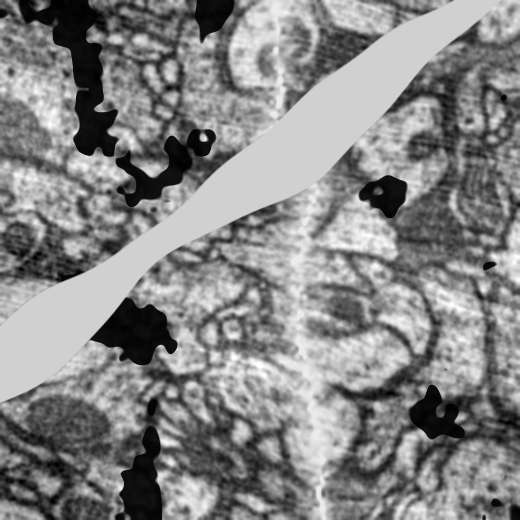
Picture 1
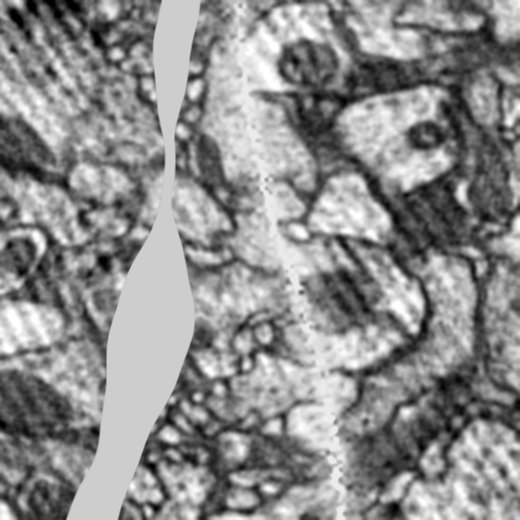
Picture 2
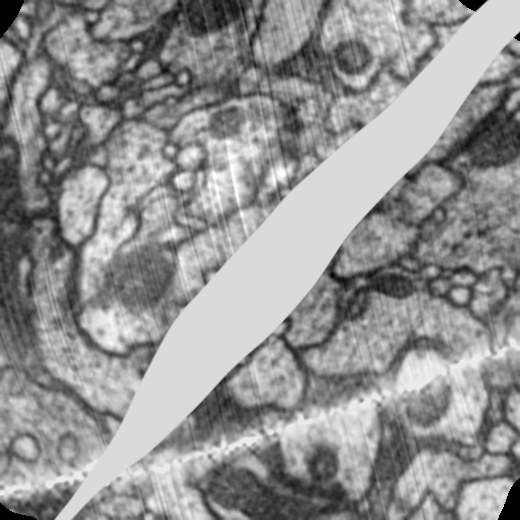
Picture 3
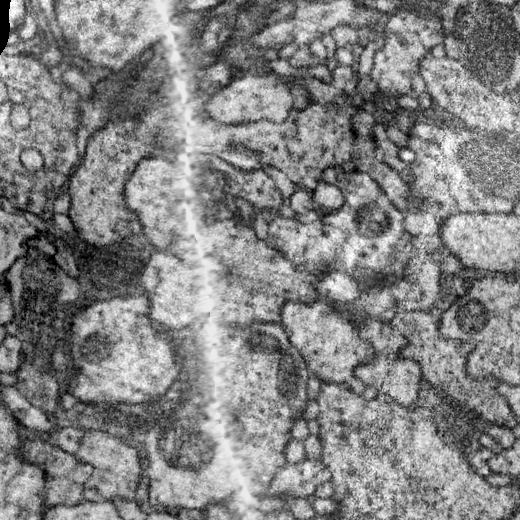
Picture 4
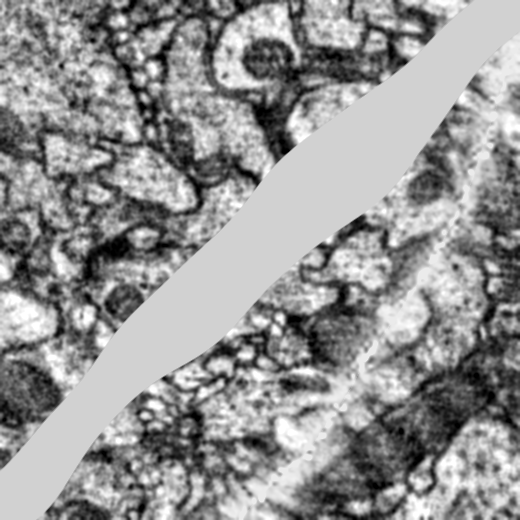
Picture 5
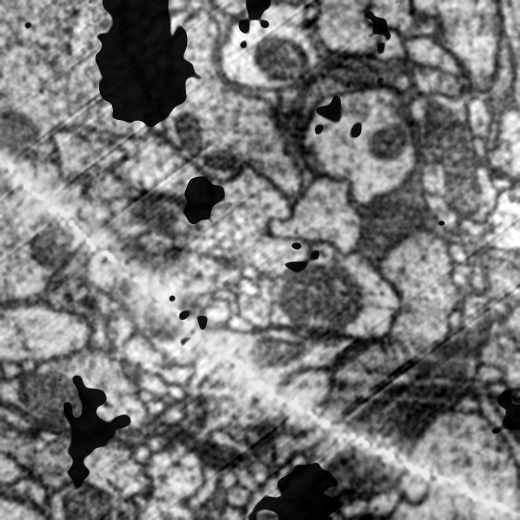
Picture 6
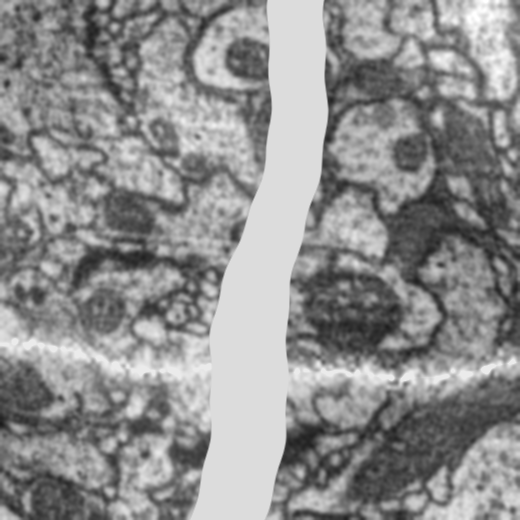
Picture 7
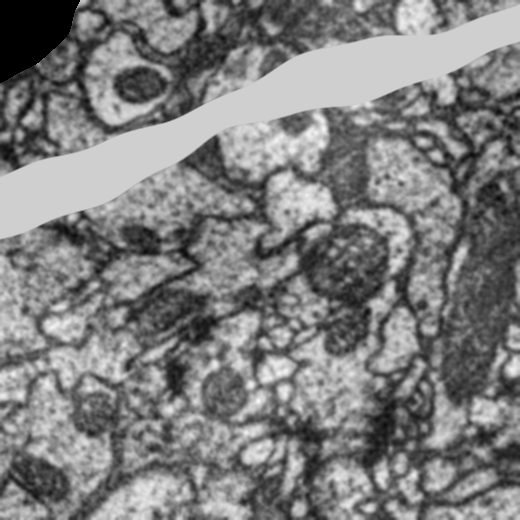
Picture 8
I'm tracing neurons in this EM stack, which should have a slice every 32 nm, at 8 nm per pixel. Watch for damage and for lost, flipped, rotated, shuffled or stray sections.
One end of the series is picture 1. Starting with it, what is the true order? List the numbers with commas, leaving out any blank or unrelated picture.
1, 2, 3, 4, 5, 6, 7, 8

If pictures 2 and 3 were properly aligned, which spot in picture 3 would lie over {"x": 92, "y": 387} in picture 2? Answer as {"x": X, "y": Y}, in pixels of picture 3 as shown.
{"x": 194, "y": 65}

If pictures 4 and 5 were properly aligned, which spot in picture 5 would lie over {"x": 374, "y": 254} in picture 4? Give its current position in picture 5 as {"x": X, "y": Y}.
{"x": 118, "y": 273}

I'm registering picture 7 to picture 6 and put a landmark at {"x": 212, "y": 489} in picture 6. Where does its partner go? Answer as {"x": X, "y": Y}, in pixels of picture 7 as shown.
{"x": 181, "y": 480}

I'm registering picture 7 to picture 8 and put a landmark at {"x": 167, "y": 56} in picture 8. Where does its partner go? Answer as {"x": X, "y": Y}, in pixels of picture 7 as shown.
{"x": 345, "y": 54}

